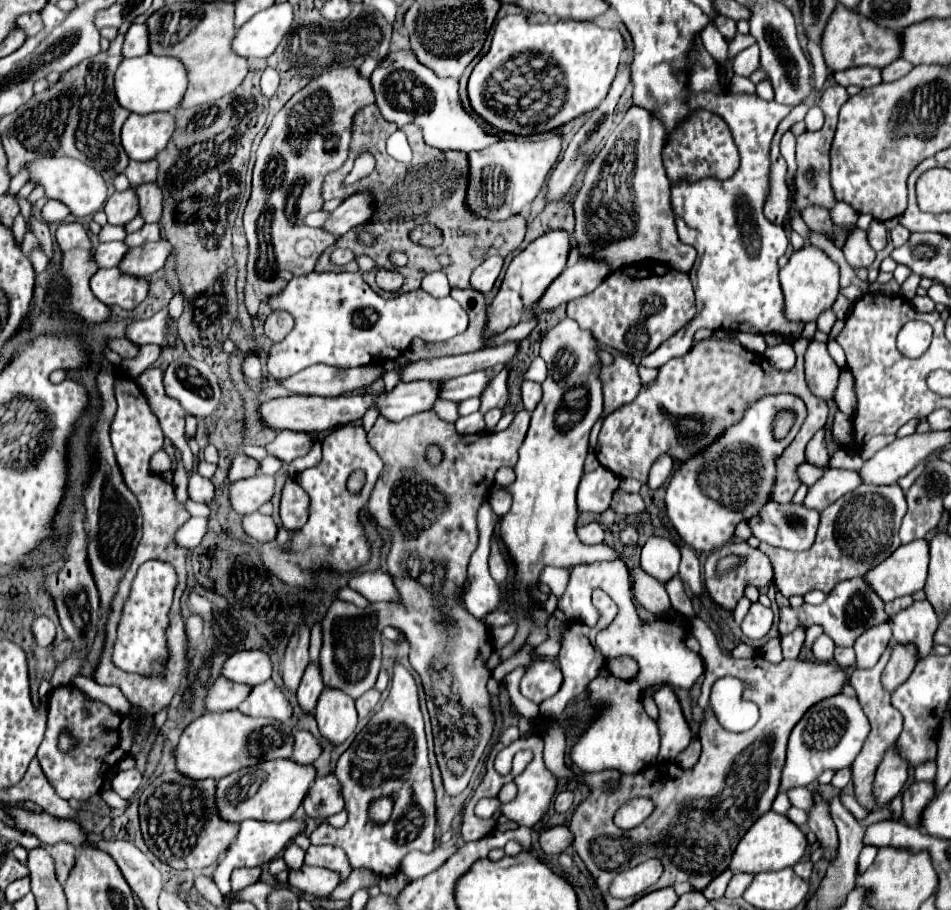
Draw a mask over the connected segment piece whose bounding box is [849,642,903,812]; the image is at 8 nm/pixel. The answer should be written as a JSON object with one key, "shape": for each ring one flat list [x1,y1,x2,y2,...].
{"shape":[[893,642,887,646,887,650,883,652,883,656,879,658,879,662,873,666,873,668,855,668,849,676,849,684,857,690,857,698,859,698,859,704,863,708,863,712,867,714,869,718,869,724,871,724,871,732,867,736,867,740,863,742,863,750,859,752,859,756,855,758,855,762,851,764,851,772,853,772,853,782,855,782,855,798,861,806,865,806,869,812,875,808,875,800,871,796,871,788,873,788,873,778,875,778,875,770,879,766,879,760,883,758,885,750,895,744,895,740,899,738,899,732,901,732,901,726,903,726,903,718,901,718,901,712,895,710,895,706,891,704,891,696,883,690,881,686,881,672,891,656,891,650,893,650]]}

